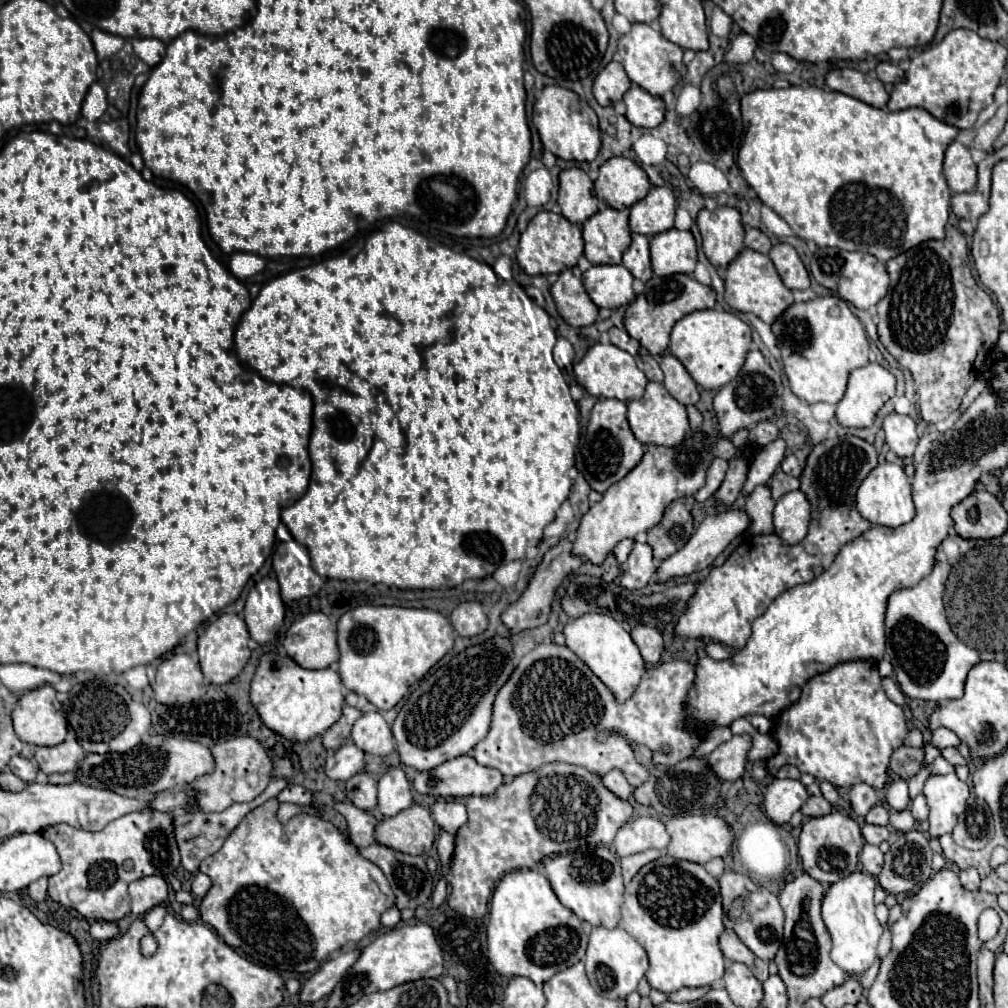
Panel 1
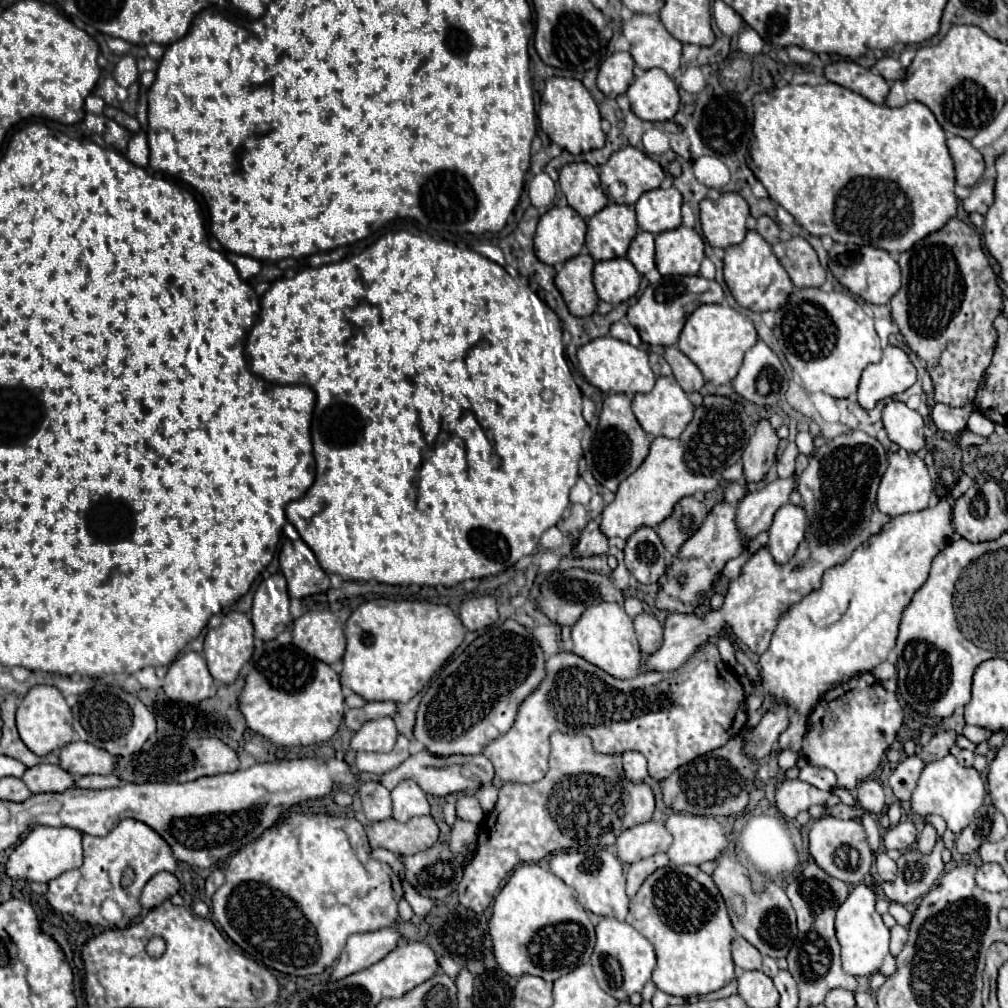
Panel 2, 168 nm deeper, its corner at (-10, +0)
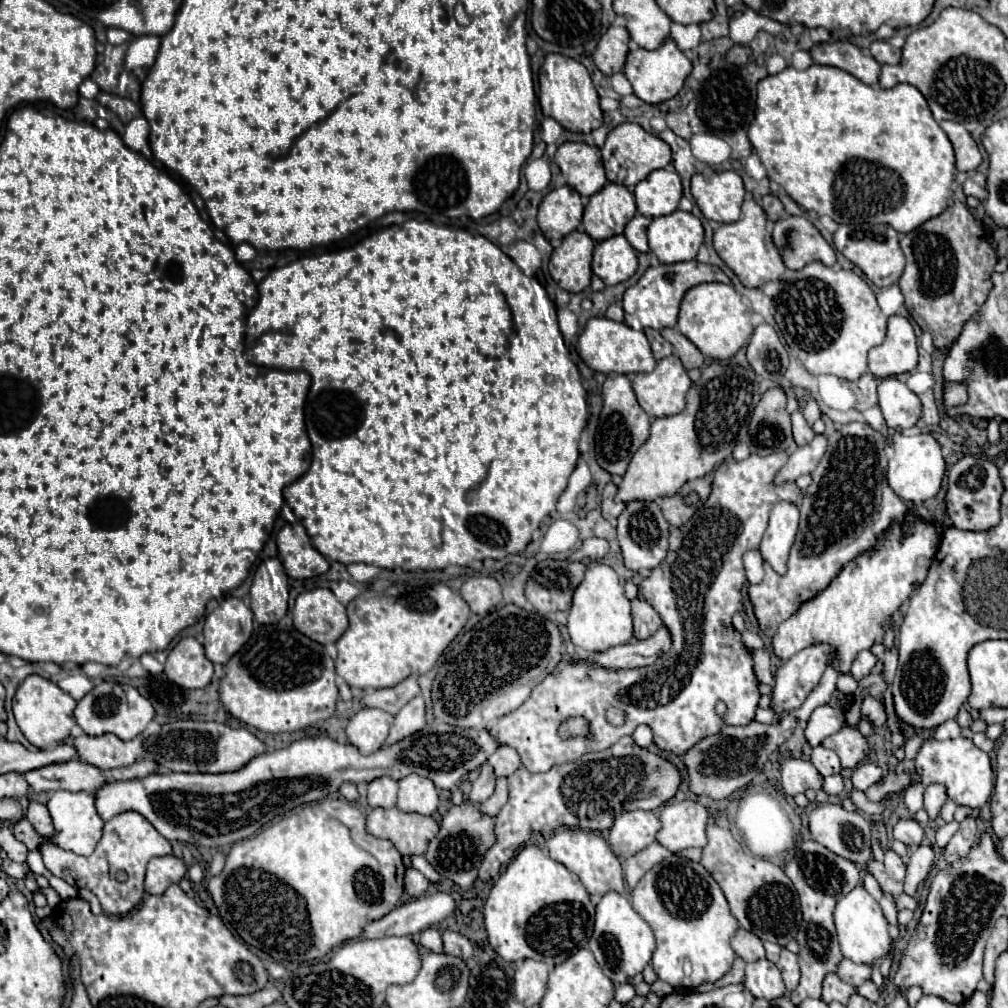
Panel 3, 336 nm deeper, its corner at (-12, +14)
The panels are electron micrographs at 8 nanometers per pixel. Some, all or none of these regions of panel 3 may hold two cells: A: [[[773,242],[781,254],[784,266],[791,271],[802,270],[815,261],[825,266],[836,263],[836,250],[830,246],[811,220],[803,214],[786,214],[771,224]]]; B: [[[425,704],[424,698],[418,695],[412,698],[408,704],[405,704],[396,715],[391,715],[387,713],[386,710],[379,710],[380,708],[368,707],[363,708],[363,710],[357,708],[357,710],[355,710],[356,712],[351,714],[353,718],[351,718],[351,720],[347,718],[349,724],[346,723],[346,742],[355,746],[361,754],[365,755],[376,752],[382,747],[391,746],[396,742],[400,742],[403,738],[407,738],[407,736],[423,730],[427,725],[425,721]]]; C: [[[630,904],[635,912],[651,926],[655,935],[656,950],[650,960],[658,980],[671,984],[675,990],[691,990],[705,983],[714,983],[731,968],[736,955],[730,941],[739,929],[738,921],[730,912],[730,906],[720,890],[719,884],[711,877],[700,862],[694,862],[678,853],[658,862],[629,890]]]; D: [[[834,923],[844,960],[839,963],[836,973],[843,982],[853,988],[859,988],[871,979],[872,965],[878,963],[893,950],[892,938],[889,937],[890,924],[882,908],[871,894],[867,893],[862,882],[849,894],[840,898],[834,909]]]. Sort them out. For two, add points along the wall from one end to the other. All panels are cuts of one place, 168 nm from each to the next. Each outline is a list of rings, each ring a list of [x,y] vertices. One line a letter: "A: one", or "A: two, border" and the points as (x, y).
A: one
B: two, border (394, 715), (393, 722), (382, 743), (383, 746)
C: one
D: two, border (844, 958), (846, 957), (854, 963), (863, 963), (871, 966)

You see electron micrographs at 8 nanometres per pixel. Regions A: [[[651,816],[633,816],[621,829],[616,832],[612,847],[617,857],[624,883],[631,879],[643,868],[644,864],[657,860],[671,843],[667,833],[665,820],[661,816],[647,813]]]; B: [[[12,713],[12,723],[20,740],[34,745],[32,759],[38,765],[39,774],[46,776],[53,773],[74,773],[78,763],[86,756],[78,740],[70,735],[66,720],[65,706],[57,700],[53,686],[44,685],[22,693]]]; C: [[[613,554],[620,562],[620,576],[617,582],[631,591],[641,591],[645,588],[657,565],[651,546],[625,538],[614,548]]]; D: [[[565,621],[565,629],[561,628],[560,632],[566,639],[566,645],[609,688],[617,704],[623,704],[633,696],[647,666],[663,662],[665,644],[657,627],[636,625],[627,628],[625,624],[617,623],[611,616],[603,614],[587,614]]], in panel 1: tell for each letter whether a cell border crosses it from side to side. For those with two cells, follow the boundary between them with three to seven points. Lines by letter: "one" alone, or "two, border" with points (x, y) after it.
A: two, border (662, 852), (655, 848), (649, 848), (620, 857)
B: two, border (69, 735), (55, 745), (39, 745), (35, 748)
C: two, border (635, 541), (626, 559), (620, 564)
D: two, border (629, 628), (630, 637), (647, 665)

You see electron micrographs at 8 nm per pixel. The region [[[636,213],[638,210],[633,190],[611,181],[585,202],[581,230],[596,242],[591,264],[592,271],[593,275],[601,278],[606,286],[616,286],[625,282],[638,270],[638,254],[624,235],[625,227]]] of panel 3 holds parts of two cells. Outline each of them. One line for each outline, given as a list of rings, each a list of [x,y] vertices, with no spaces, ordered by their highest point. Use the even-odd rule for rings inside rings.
[[[608,181],[584,205],[581,230],[596,243],[624,234],[625,227],[638,213],[631,188]]]
[[[624,234],[611,236],[595,245],[591,264],[593,275],[601,278],[606,286],[625,282],[638,270],[637,255]]]

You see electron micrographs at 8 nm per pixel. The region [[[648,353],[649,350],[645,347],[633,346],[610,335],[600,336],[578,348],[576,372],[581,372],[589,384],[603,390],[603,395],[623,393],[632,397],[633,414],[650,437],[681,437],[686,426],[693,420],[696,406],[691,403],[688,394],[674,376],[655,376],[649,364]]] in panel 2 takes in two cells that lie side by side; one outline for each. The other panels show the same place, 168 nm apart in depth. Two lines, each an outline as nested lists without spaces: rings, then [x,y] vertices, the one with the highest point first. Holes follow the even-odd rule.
[[[610,335],[600,336],[578,348],[576,356],[579,361],[576,372],[581,372],[589,384],[603,390],[603,395],[623,393],[634,397],[634,394],[651,391],[656,382],[648,353],[649,350],[645,347],[633,346]]]
[[[672,375],[656,377],[653,389],[647,393],[634,394],[631,406],[635,418],[646,434],[652,438],[666,436],[672,439],[681,437],[686,426],[693,420],[696,408],[689,400],[688,394],[684,392]]]

